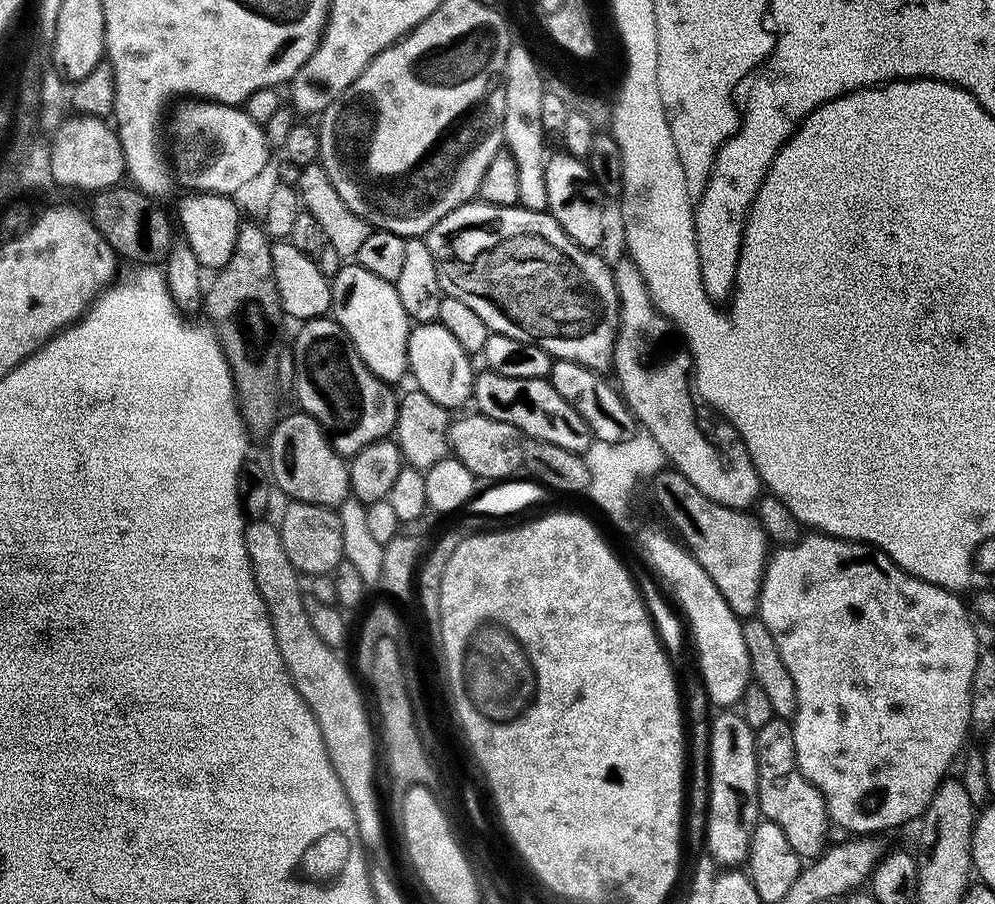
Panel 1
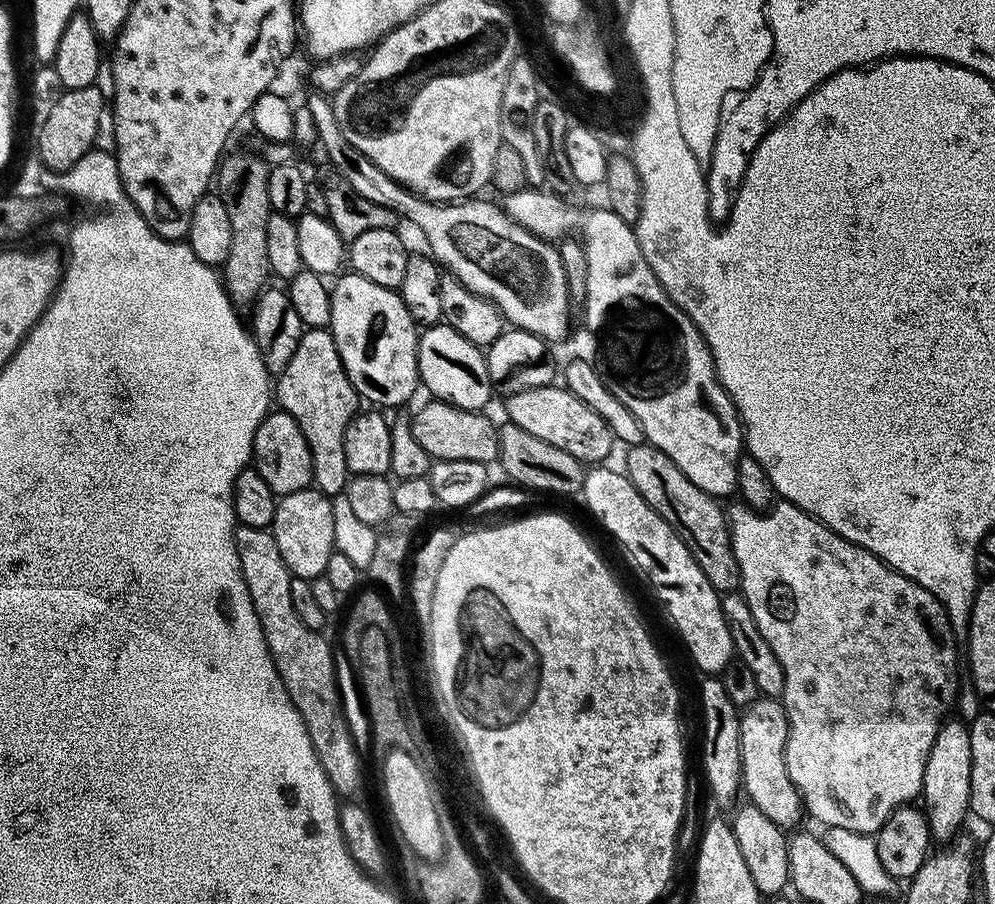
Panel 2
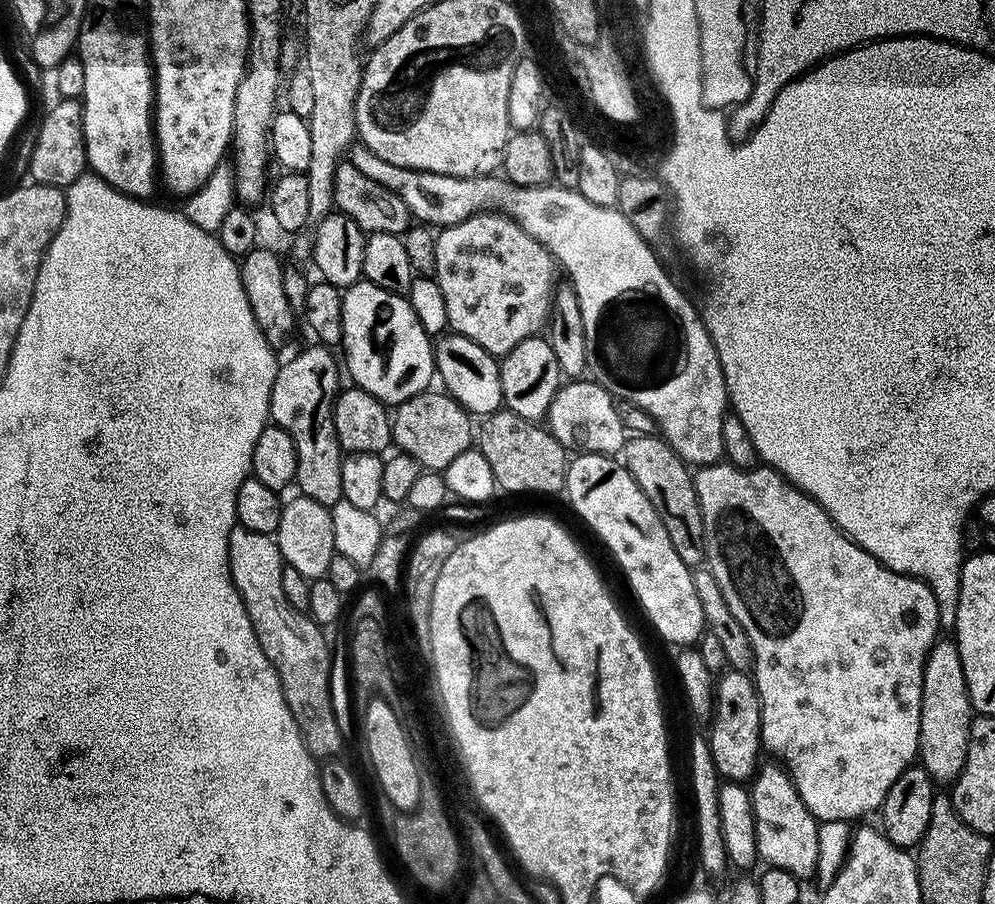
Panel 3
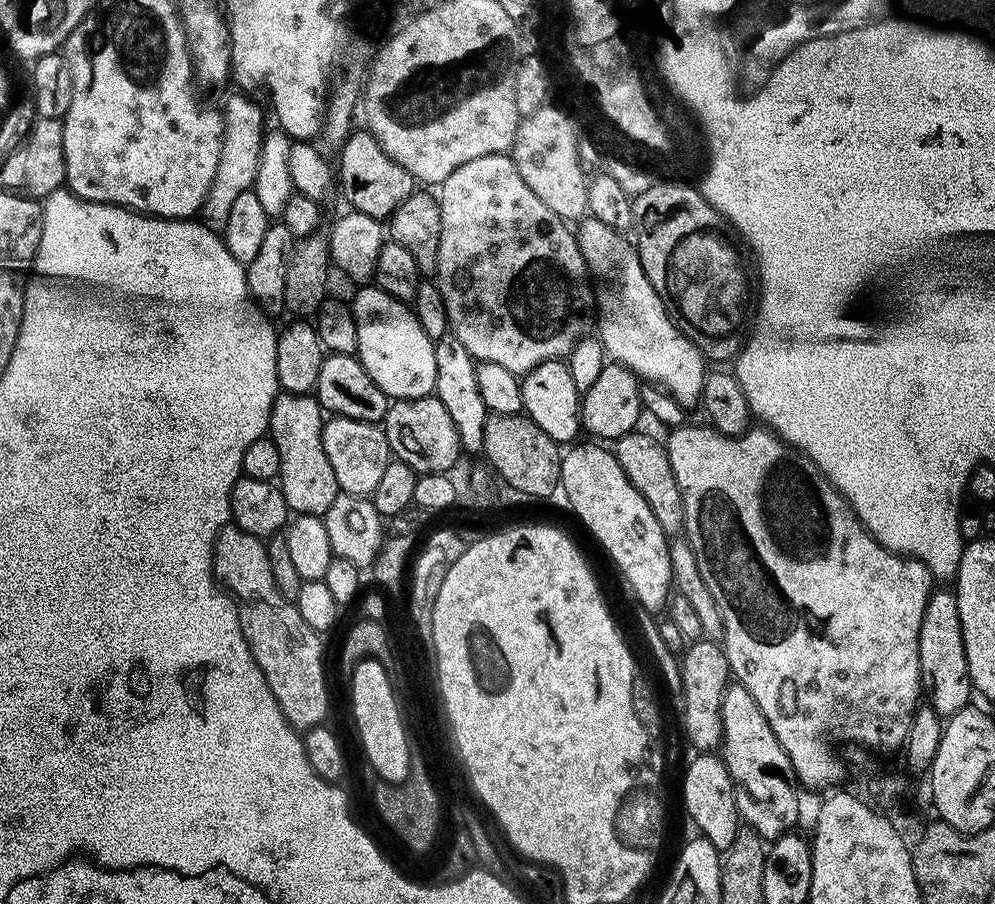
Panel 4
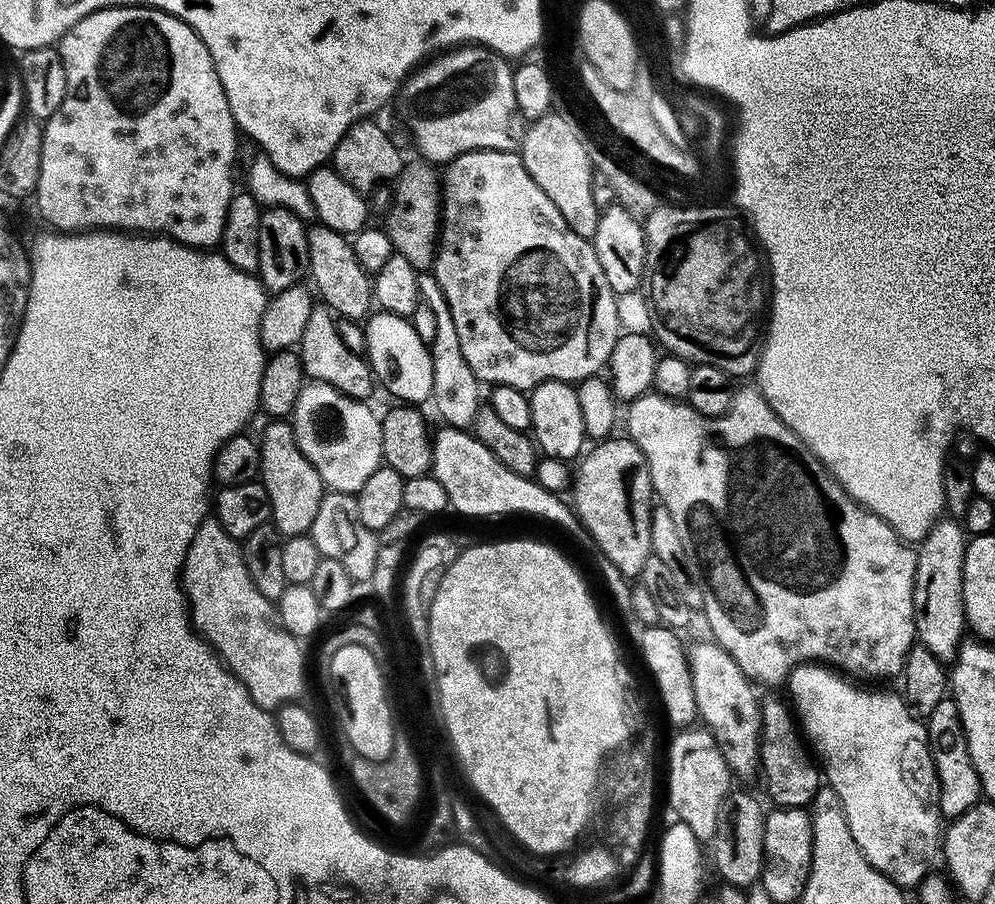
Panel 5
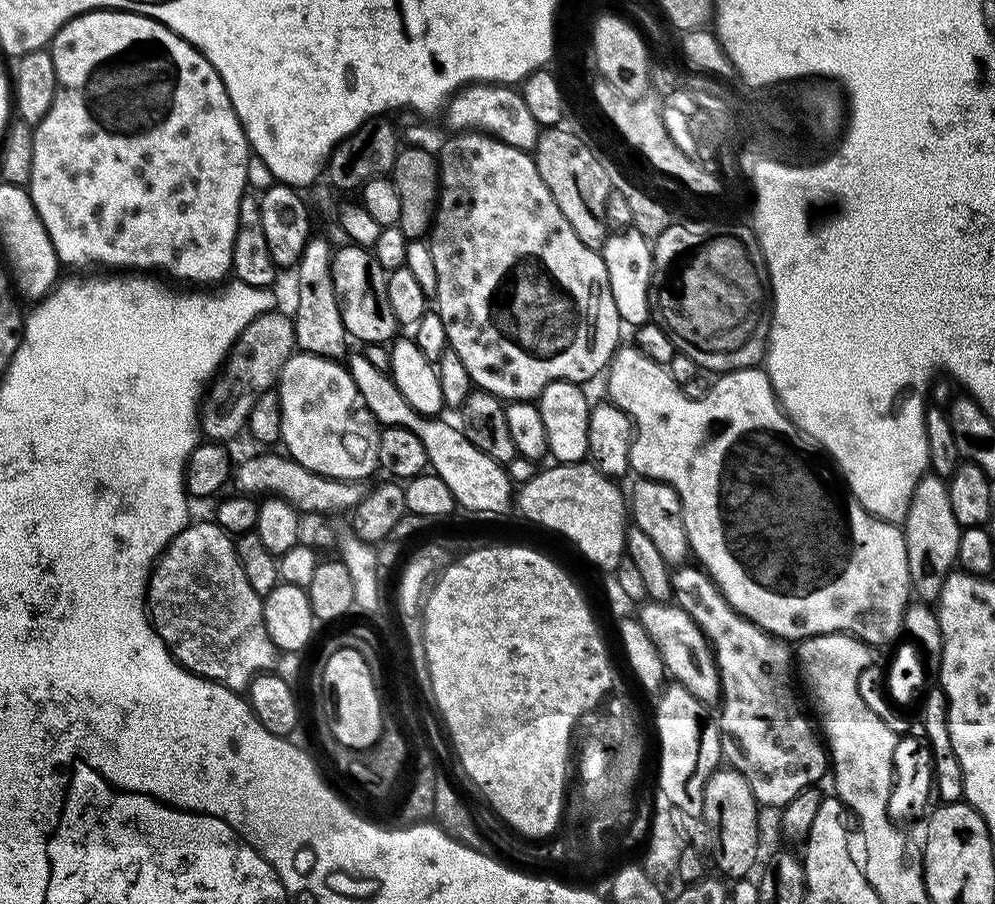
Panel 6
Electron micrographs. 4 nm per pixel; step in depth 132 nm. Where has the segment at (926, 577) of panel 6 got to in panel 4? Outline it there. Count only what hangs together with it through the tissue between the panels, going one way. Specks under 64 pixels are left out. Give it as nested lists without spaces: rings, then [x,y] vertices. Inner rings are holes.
[[[933,591],[922,614],[922,626],[918,630],[918,666],[923,691],[928,691],[927,703],[937,710],[955,710],[969,707],[974,696],[970,670],[966,662],[966,646],[962,642],[962,622],[958,618],[958,602],[955,591]]]

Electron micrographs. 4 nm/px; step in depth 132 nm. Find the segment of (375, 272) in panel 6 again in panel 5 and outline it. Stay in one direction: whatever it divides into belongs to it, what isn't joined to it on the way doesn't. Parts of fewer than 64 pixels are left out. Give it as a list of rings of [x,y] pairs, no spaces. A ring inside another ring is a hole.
[[[319,222],[307,225],[308,230],[308,270],[310,280],[316,283],[315,291],[325,305],[337,317],[345,320],[363,321],[373,311],[372,276],[358,262],[352,249],[352,241],[338,230],[330,229]]]

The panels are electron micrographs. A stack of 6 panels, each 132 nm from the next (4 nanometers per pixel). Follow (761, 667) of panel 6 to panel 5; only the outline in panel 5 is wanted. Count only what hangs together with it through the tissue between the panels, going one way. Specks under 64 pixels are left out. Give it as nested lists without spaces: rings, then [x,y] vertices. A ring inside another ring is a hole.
[[[764,700],[760,705],[759,771],[764,772],[764,788],[773,805],[782,808],[803,808],[811,805],[817,790],[822,787],[822,772],[806,747],[805,737],[790,711],[780,700]]]

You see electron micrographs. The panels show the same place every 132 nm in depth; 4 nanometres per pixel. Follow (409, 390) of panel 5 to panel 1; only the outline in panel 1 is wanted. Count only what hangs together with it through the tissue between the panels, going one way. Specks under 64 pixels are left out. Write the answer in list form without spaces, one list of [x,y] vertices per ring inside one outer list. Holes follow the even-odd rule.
[[[348,262],[345,268],[340,268],[336,272],[336,276],[331,277],[332,282],[332,310],[331,315],[334,317],[336,323],[342,326],[342,330],[347,334],[348,337],[352,340],[352,345],[358,350],[360,355],[360,361],[364,363],[366,367],[371,370],[372,373],[377,376],[380,380],[386,380],[389,382],[397,382],[403,376],[406,376],[408,372],[408,333],[410,331],[410,321],[406,310],[402,310],[402,302],[398,298],[398,290],[396,289],[395,283],[390,280],[383,280],[378,278],[378,274],[370,274],[370,270],[366,270],[361,264],[355,262]]]

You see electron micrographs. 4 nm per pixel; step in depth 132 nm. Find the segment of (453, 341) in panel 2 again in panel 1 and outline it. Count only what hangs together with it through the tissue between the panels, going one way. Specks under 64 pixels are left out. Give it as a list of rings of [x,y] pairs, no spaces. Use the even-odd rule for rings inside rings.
[[[439,322],[416,324],[408,333],[408,372],[416,379],[415,387],[446,409],[455,410],[471,401],[472,360],[470,353],[458,346],[454,334]]]

